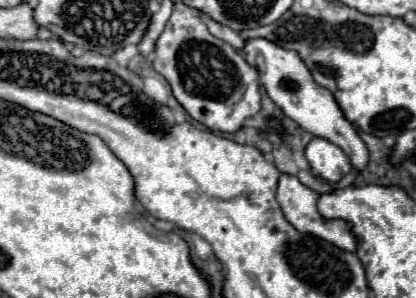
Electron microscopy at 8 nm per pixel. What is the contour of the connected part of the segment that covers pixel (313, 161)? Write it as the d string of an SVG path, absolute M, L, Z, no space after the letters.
M321 137L309 141L305 147L305 159L309 161L311 173L327 183L337 183L351 171L349 157L335 143Z

